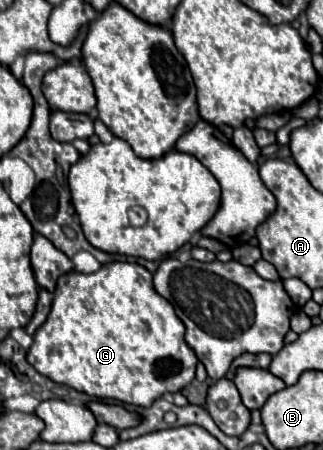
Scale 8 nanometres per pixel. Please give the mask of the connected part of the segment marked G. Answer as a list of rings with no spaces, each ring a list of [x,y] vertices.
[[[111,262],[111,264],[103,264],[97,272],[93,274],[83,274],[83,272],[67,272],[63,274],[59,280],[57,280],[57,288],[55,288],[55,298],[53,298],[53,304],[51,304],[51,312],[45,320],[43,326],[37,328],[37,332],[33,334],[33,344],[31,348],[27,350],[27,362],[43,376],[51,378],[53,382],[57,384],[65,384],[65,386],[71,386],[79,392],[85,392],[89,396],[95,396],[95,398],[101,398],[101,400],[119,400],[119,402],[125,402],[125,404],[133,404],[133,406],[151,406],[151,402],[155,402],[159,396],[163,396],[165,392],[179,392],[183,390],[191,380],[195,378],[195,366],[197,366],[197,356],[195,352],[191,350],[189,354],[189,346],[185,344],[183,340],[185,336],[185,326],[183,322],[177,318],[173,306],[161,296],[157,294],[155,286],[153,286],[153,274],[143,268],[141,264],[129,264],[129,262]]]

